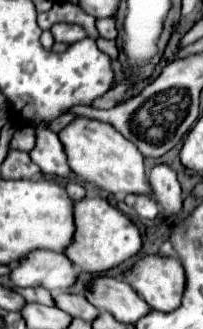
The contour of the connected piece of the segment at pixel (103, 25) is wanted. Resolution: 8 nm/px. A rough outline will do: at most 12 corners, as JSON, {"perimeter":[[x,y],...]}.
{"perimeter":[[96,20],[96,28],[106,40],[116,38],[116,20]]}

